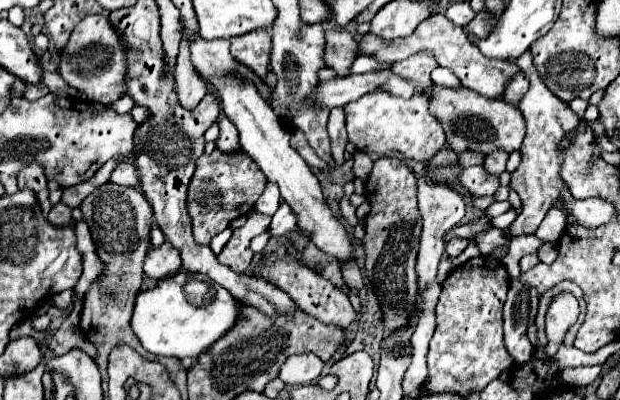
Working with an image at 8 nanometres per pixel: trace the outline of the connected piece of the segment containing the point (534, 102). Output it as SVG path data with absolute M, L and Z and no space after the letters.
M525 52L523 56L519 56L515 60L515 64L519 68L523 68L527 80L531 82L529 92L525 94L525 98L521 100L521 114L527 122L527 134L521 146L521 164L519 168L511 174L511 188L519 194L519 198L523 200L523 208L519 212L519 216L515 218L515 222L509 226L511 236L521 236L521 234L535 234L539 224L543 222L547 210L557 204L561 200L561 192L569 190L569 184L561 178L561 164L565 160L565 152L563 152L563 142L573 136L573 132L579 128L579 116L569 108L567 102L559 100L539 78L537 68L533 66L533 56L531 52Z

